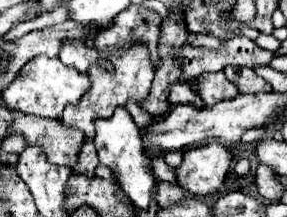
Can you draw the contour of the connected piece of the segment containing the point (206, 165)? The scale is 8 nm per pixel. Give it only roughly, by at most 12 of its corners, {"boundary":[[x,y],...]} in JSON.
{"boundary":[[205,143],[183,153],[179,185],[197,197],[215,193],[231,151]]}

